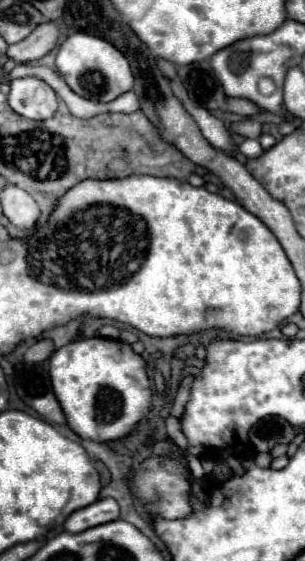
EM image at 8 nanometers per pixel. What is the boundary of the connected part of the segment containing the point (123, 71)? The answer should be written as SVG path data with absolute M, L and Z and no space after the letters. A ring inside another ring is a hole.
M75 32L67 36L67 40L59 46L55 64L69 88L87 100L111 102L133 88L133 72L127 58L111 42L89 36L85 32Z

